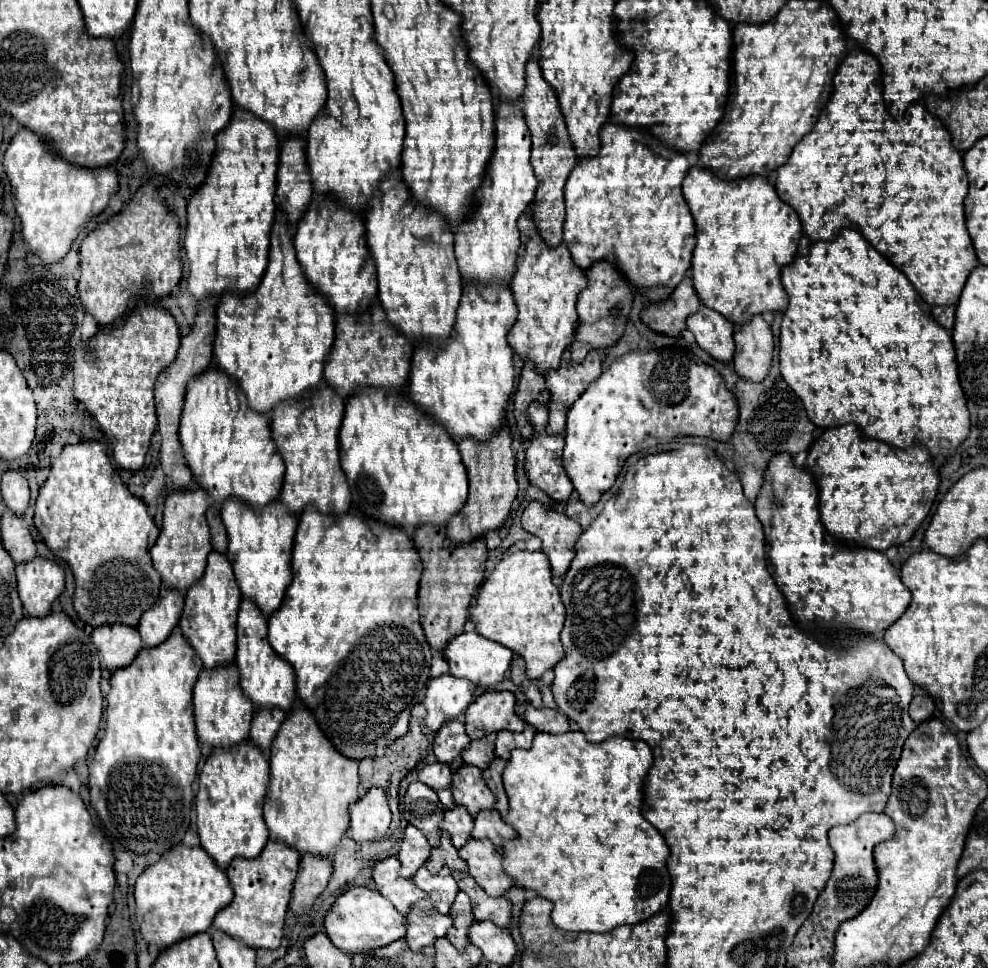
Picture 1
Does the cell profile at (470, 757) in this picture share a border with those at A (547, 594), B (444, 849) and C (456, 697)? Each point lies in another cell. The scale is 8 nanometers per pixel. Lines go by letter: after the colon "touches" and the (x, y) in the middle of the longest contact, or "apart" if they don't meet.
A: apart
B: apart
C: apart

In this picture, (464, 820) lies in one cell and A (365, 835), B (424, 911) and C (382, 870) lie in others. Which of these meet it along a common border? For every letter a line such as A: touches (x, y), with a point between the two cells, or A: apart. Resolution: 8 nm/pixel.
A: apart
B: apart
C: apart

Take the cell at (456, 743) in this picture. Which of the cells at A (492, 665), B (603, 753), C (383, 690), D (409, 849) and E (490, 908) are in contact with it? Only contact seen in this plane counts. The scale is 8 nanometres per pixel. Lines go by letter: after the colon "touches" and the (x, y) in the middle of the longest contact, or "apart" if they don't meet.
A: apart
B: apart
C: apart
D: apart
E: apart

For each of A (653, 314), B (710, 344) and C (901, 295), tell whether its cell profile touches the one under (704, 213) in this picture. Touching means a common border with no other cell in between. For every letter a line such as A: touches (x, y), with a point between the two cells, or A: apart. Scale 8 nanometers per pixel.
A: touches (695, 290)
B: touches (719, 313)
C: touches (781, 282)

